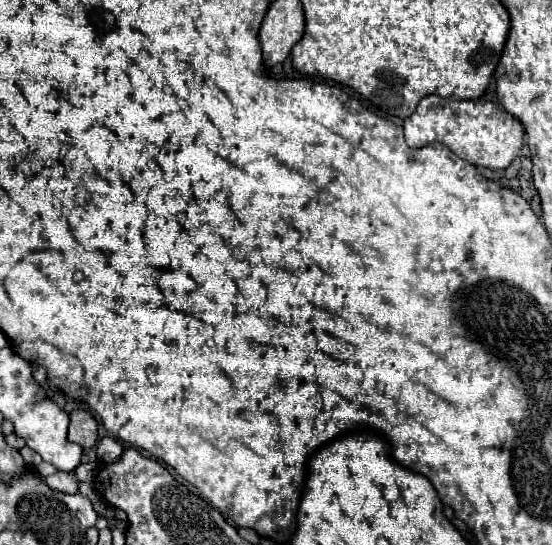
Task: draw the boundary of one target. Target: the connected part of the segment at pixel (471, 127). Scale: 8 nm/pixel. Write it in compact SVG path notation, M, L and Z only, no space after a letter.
M425 96L417 110L405 118L405 142L409 148L421 148L431 142L445 144L461 160L491 170L505 170L523 146L523 124L509 112L487 100L445 100L441 96Z

